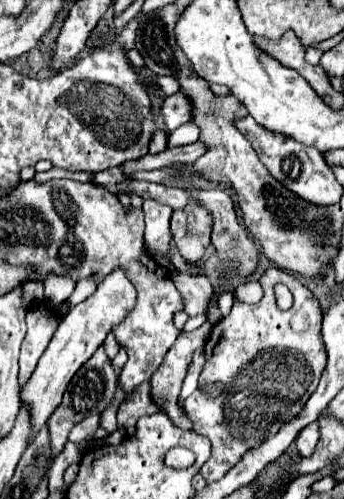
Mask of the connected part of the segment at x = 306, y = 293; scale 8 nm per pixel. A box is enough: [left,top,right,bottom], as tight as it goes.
[183,267,325,483]

